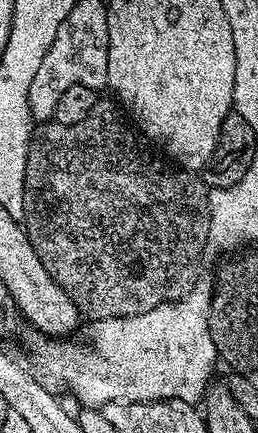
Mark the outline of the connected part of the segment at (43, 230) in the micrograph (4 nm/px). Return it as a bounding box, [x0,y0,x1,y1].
[24,108,210,322]

